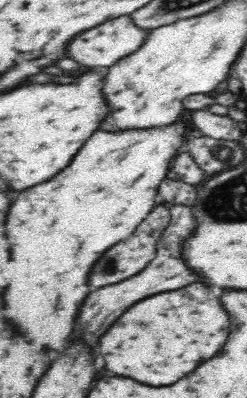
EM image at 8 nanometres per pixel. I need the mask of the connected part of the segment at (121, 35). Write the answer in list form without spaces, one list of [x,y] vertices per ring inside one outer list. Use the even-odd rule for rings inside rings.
[[[118,17],[114,21],[110,19],[108,23],[102,23],[98,27],[92,27],[88,31],[74,35],[66,43],[66,53],[70,59],[74,59],[82,65],[88,65],[88,67],[112,67],[122,57],[128,57],[130,53],[134,53],[144,43],[144,37],[146,37],[146,33],[142,29],[134,27],[128,17]]]

